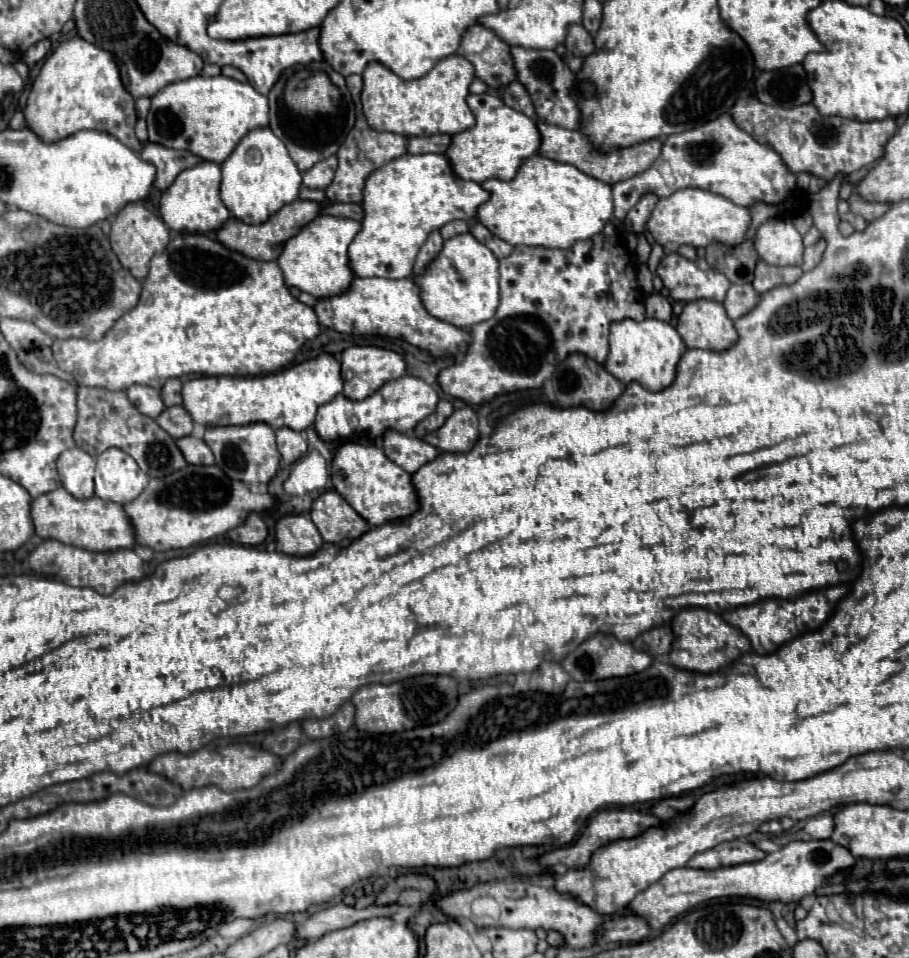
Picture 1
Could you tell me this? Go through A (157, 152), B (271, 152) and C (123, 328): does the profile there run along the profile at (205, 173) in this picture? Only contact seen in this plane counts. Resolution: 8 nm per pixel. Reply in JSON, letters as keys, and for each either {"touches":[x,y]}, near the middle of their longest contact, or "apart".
{"A":{"touches":[179,173]},"B":{"touches":[220,194]},"C":{"touches":[192,232]}}

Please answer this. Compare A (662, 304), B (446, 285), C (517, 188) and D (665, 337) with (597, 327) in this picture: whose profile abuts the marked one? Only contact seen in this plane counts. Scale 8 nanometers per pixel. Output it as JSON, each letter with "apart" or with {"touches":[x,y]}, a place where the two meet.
{"A":{"touches":[645,307]},"B":{"touches":[499,297]},"C":{"touches":[554,247]},"D":{"touches":[609,331]}}

